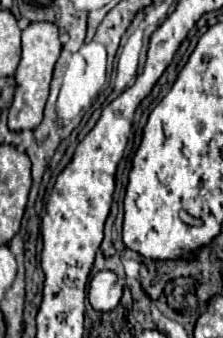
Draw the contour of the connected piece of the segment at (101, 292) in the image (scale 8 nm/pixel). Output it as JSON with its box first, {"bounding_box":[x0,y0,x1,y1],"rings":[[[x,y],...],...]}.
{"bounding_box":[89,272,123,312],"rings":[[[97,272],[91,280],[89,288],[89,302],[95,310],[108,312],[113,310],[120,302],[123,286],[117,282],[115,272]]]}

